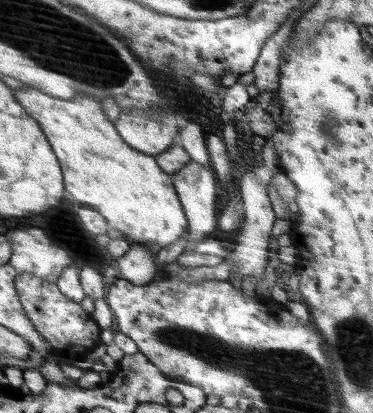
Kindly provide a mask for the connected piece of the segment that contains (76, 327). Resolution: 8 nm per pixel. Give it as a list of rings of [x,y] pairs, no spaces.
[[[21,274],[15,281],[16,290],[18,290],[19,301],[24,310],[39,331],[40,336],[44,338],[53,350],[64,350],[70,346],[86,346],[86,348],[96,348],[100,343],[100,328],[93,318],[93,314],[86,314],[80,304],[76,304],[68,298],[54,282],[48,282],[47,279],[40,278],[34,274]]]

